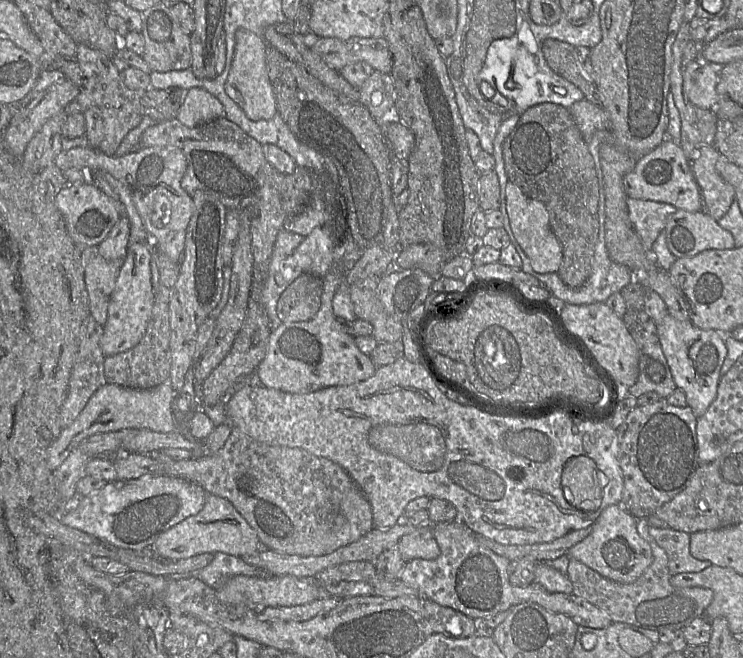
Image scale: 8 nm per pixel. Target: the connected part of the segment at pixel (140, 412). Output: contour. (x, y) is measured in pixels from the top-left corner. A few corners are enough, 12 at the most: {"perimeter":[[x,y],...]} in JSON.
{"perimeter":[[168,377],[150,389],[106,383],[47,451],[56,470],[86,438],[176,431]]}

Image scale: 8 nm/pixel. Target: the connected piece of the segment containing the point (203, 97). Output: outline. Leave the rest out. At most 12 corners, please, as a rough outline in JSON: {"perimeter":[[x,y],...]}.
{"perimeter":[[203,88],[188,90],[177,119],[196,127],[224,117]]}

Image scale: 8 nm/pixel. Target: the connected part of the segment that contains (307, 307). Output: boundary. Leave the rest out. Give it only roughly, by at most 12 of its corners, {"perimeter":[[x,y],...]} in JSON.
{"perimeter":[[296,278],[281,294],[282,323],[308,321],[320,309],[322,280]]}

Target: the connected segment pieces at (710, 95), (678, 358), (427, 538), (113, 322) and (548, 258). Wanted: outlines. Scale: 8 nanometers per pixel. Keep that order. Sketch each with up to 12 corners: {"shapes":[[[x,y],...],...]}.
{"shapes":[[[698,58],[684,72],[684,89],[701,109],[717,105],[719,68]],[[670,314],[656,324],[677,388],[698,419],[727,355],[716,330]],[[427,529],[401,537],[398,549],[405,562],[435,559],[441,551]],[[129,245],[110,298],[100,347],[132,349],[146,332],[156,296],[152,253]],[[508,180],[503,218],[539,274],[557,273],[562,246],[545,205]]]}

